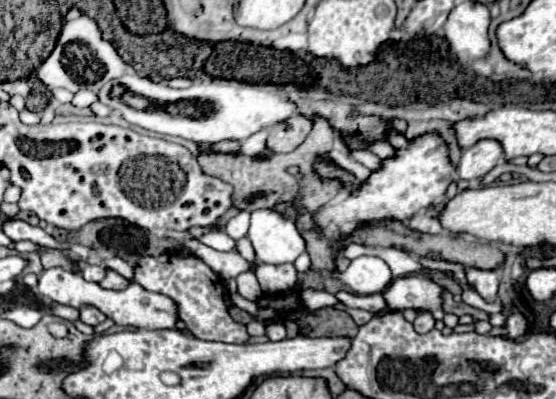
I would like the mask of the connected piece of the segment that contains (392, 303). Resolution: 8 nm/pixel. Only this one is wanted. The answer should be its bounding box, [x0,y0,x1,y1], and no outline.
[384,275,442,319]

